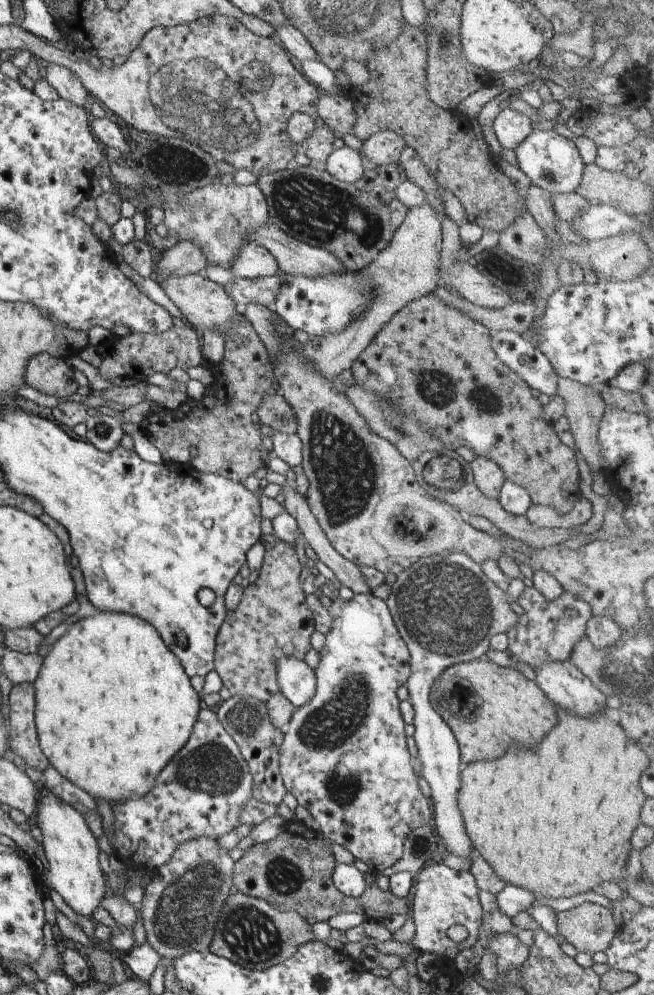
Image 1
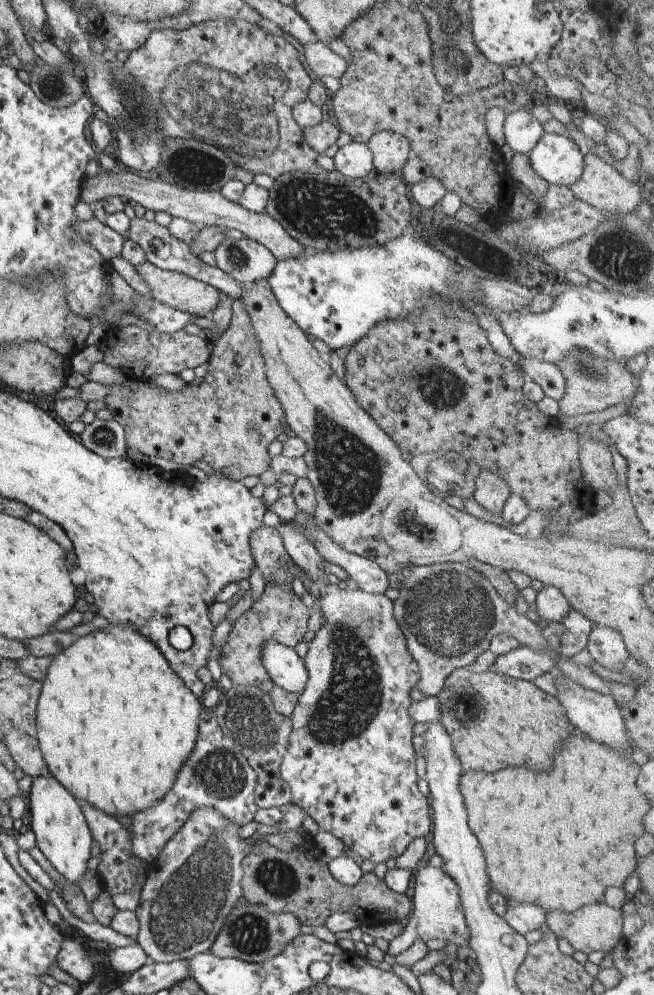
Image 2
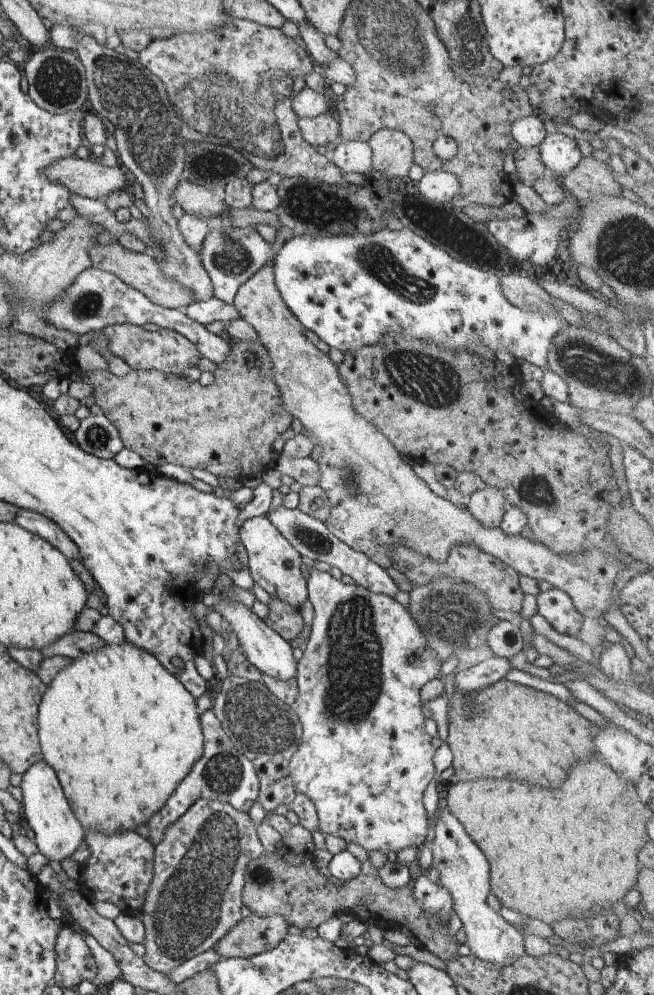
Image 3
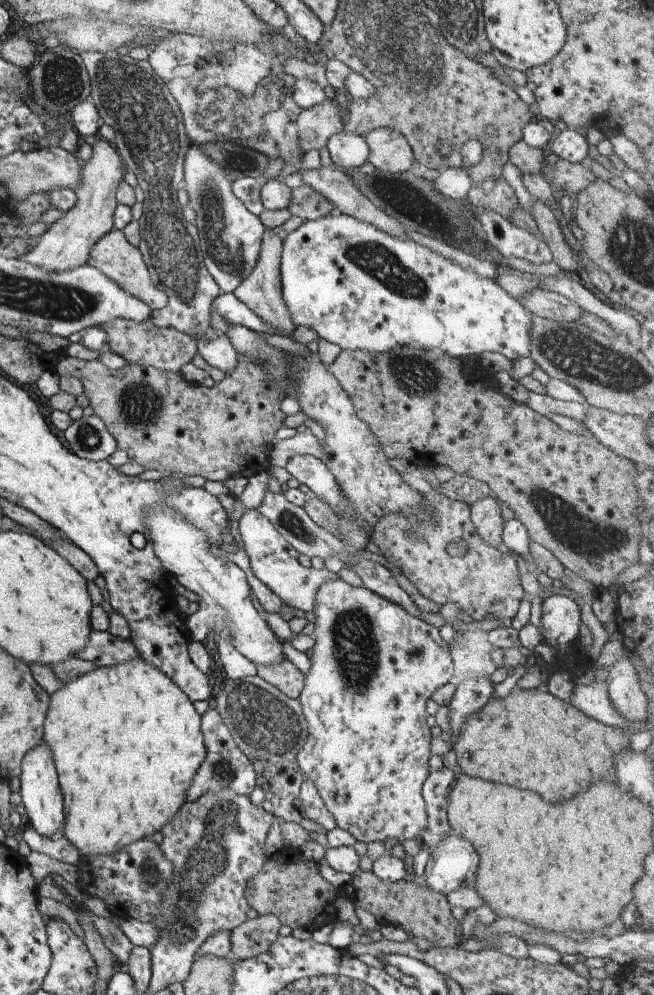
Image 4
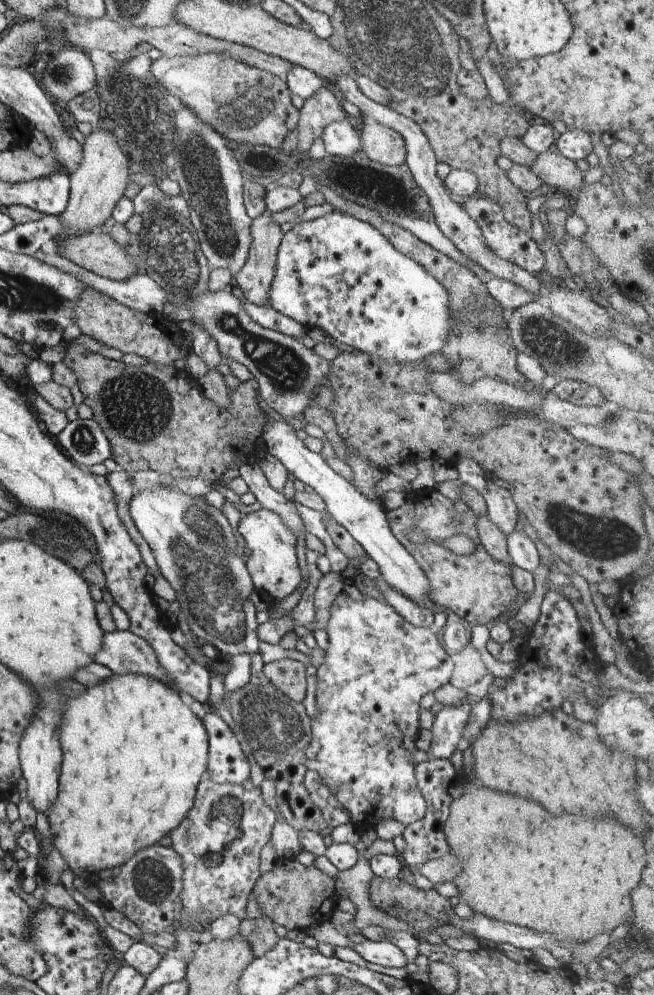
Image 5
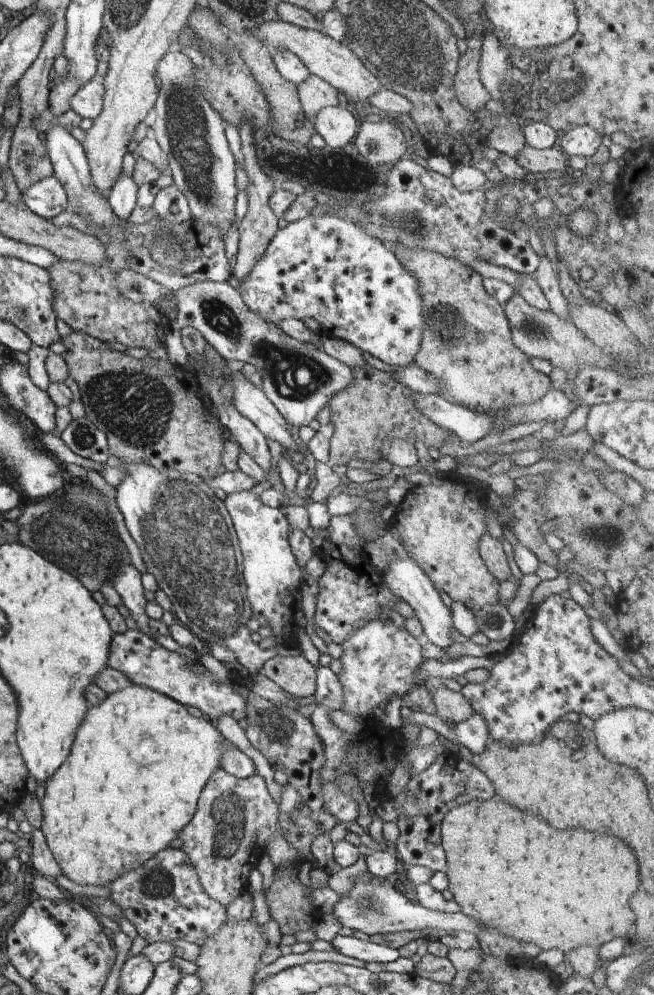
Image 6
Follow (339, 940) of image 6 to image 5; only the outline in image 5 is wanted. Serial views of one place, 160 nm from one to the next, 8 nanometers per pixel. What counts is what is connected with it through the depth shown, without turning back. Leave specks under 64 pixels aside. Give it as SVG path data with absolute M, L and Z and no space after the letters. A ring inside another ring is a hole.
M366 939L360 943L354 943L352 949L358 952L364 960L380 964L384 969L386 966L398 968L408 964L406 955L390 941L374 942Z

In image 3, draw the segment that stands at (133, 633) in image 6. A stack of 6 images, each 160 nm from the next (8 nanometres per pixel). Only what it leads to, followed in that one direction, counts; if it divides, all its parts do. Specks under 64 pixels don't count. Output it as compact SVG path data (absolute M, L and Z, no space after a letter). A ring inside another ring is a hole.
M74 630L43 648L41 652L44 657L60 655L73 660L82 658L86 656L86 653L94 652L96 649L101 649L105 644L106 642L92 631L87 633Z

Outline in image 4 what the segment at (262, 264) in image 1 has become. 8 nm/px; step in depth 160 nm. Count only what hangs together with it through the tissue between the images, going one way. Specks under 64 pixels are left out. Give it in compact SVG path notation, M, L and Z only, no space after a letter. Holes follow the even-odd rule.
M190 142L184 158L183 179L190 199L188 207L196 214L203 264L221 293L233 293L238 284L254 270L266 228L260 218L251 214L232 194L232 180L214 160L200 150L200 145Z

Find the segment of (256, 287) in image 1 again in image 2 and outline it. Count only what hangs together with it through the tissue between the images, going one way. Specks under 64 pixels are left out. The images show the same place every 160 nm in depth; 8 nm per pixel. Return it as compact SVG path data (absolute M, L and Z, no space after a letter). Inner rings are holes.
M138 216L131 218L130 226L127 233L123 234L124 238L137 242L145 252L146 258L154 266L160 267L161 269L168 269L169 271L184 273L189 277L212 285L221 294L226 294L228 301L231 301L232 298L238 299L241 297L244 284L237 283L231 276L222 272L220 268L211 267L193 253L190 253L189 246L184 241L176 238L168 227L162 226L156 221L148 221L145 217L139 218Z

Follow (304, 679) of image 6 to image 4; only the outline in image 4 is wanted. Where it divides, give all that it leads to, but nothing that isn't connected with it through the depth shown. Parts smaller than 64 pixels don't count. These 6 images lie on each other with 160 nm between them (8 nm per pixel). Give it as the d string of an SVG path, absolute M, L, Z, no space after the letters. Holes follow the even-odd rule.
M286 658L282 664L258 665L257 676L290 699L298 699L304 689L304 674Z

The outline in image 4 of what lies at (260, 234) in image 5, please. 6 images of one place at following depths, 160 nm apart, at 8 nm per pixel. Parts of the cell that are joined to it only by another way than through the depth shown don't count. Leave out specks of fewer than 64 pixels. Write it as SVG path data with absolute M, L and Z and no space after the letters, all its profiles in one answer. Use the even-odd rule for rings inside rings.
M266 229L262 238L260 256L258 262L254 266L254 270L250 272L250 276L246 276L241 284L234 290L233 294L247 308L250 308L256 316L264 320L266 324L272 324L276 328L276 335L292 338L296 330L296 324L290 316L290 312L283 300L283 290L280 280L279 268L281 267L281 251L283 239L278 234L274 234L271 229Z

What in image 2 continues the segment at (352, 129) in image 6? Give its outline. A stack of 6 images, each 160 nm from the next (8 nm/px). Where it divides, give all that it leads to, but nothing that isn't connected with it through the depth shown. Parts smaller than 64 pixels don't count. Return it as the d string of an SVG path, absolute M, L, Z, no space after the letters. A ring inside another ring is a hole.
M351 141L339 148L333 157L336 170L352 178L362 178L373 168L373 154L366 142Z

